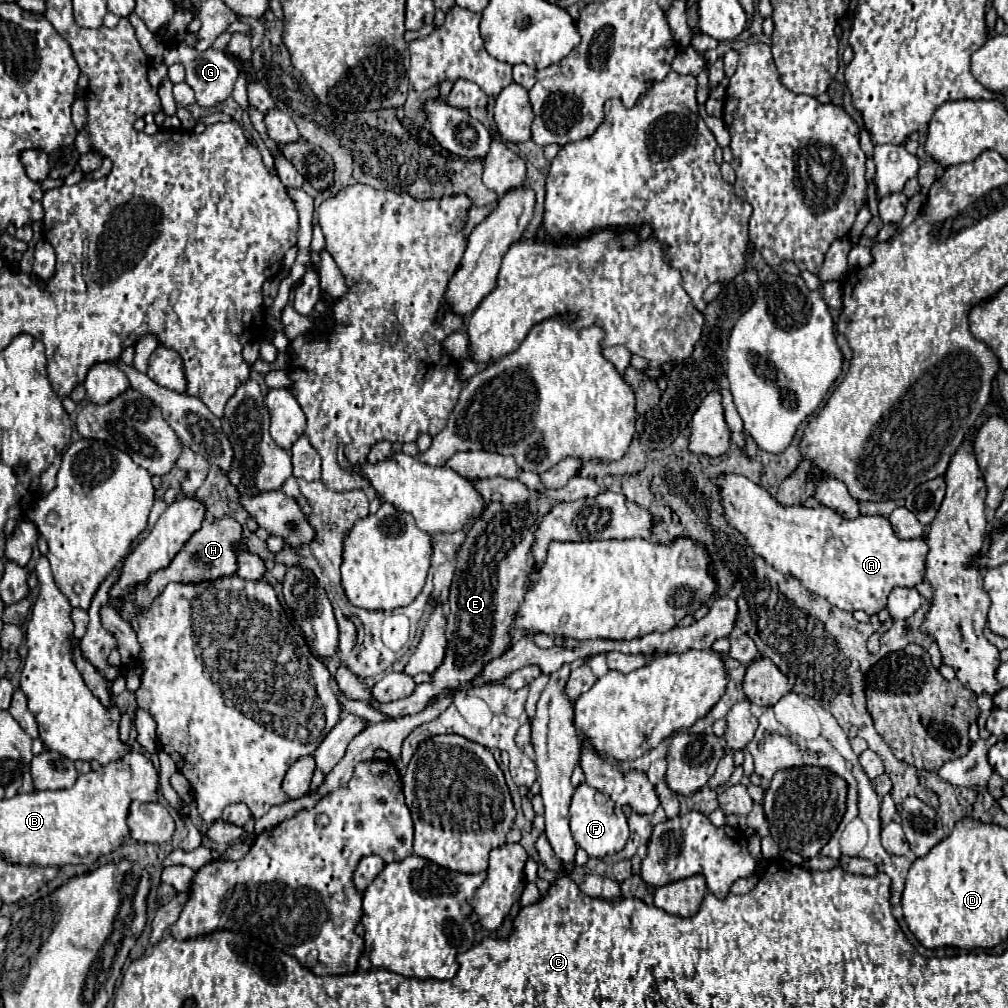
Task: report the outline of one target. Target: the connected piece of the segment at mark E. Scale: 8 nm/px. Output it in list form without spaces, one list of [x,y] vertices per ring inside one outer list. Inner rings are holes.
[[[537,498],[535,502],[523,502],[523,504],[503,504],[503,502],[491,502],[485,510],[485,514],[473,524],[473,528],[467,532],[465,542],[459,548],[457,554],[457,568],[455,568],[455,578],[451,584],[451,594],[449,594],[449,606],[451,610],[447,612],[447,654],[443,664],[431,674],[431,684],[419,684],[415,688],[415,692],[409,698],[403,700],[395,700],[395,702],[375,702],[375,698],[371,698],[371,688],[349,670],[347,664],[341,664],[335,672],[335,680],[339,684],[339,690],[349,698],[349,700],[365,700],[371,708],[379,710],[381,714],[389,716],[389,718],[399,718],[405,714],[417,714],[419,710],[423,710],[431,698],[443,694],[449,688],[457,688],[463,686],[467,682],[471,682],[483,668],[483,664],[487,664],[489,660],[501,656],[509,644],[513,642],[513,638],[509,636],[509,626],[515,618],[515,612],[525,596],[525,584],[527,584],[527,572],[533,566],[533,554],[531,554],[531,546],[535,542],[535,530],[539,528],[543,516],[547,514],[547,510],[553,508],[553,502]]]

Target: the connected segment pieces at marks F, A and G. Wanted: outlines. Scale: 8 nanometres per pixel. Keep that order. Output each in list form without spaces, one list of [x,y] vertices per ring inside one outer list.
[[[579,784],[571,800],[571,832],[579,848],[583,848],[591,858],[605,858],[607,854],[617,854],[625,848],[629,840],[627,818],[621,810],[615,808],[611,798],[589,784]]]
[[[719,476],[715,484],[721,490],[723,506],[727,512],[729,522],[745,534],[747,542],[755,550],[755,554],[763,556],[771,566],[775,566],[783,574],[793,574],[801,584],[811,590],[813,594],[819,594],[829,604],[845,610],[855,612],[863,610],[869,616],[881,612],[887,606],[887,596],[897,586],[917,586],[925,578],[925,556],[927,556],[927,544],[923,538],[917,540],[899,540],[893,534],[891,522],[883,516],[859,516],[855,520],[841,518],[827,506],[819,508],[805,508],[805,506],[781,506],[777,500],[769,496],[767,490],[753,484],[745,476]]]
[[[175,44],[175,46],[165,48],[163,62],[167,66],[171,66],[175,62],[181,62],[185,66],[185,70],[187,70],[187,80],[185,82],[193,88],[197,104],[201,104],[205,108],[213,108],[219,102],[223,102],[227,96],[231,96],[235,80],[237,80],[237,74],[239,74],[235,62],[223,50],[215,50],[215,48],[207,48],[207,50],[199,52],[195,48],[187,48],[183,44]]]

